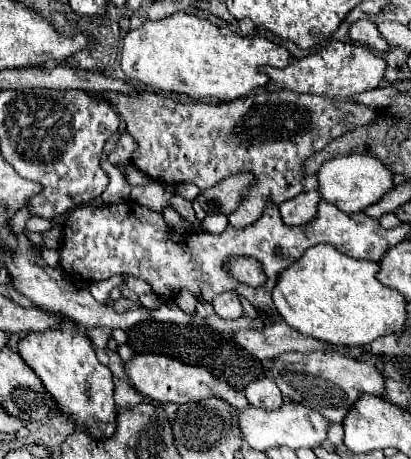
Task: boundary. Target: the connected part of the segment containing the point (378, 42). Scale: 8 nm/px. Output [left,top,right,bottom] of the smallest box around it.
[350,20,390,52]

